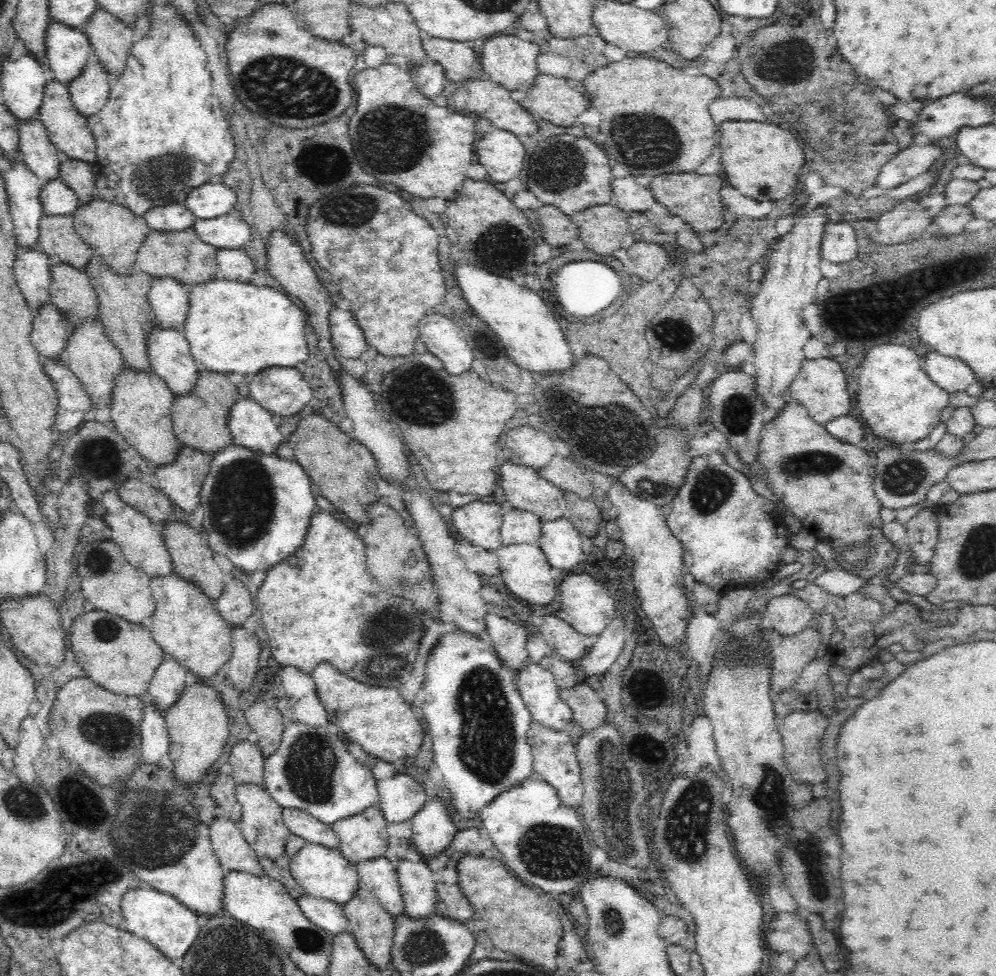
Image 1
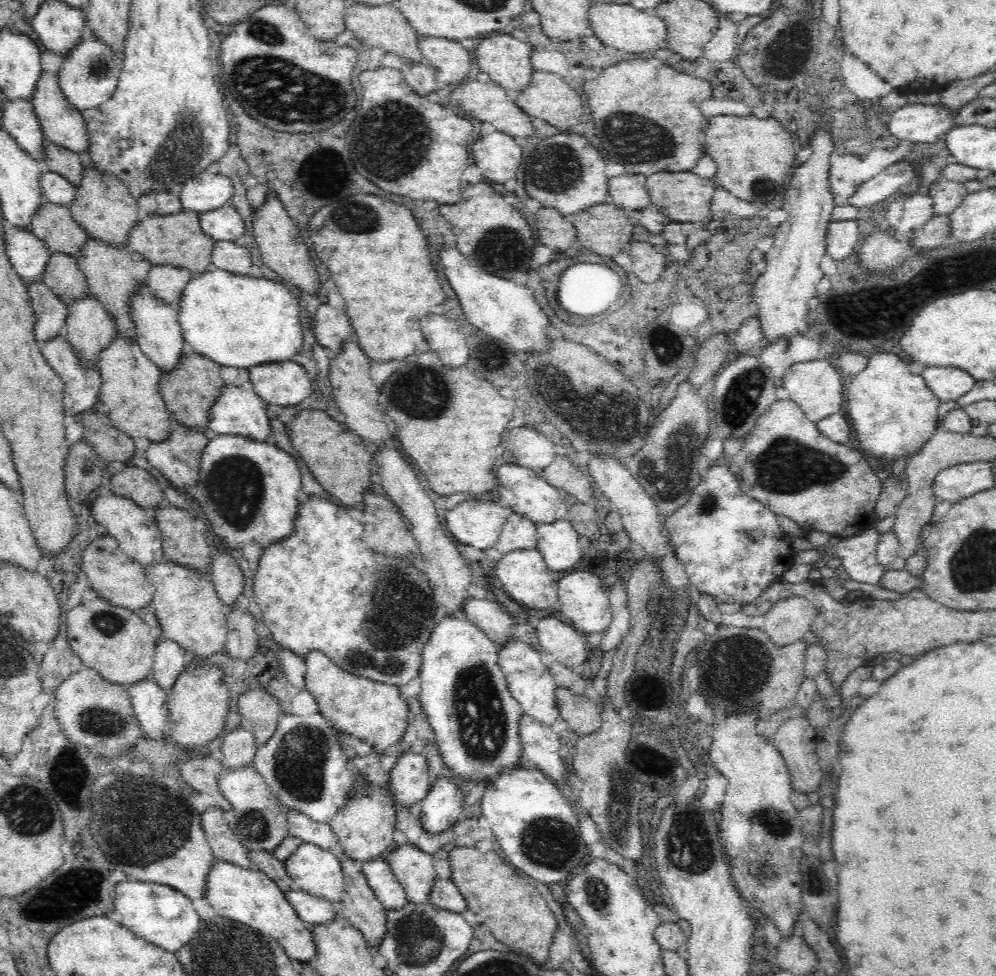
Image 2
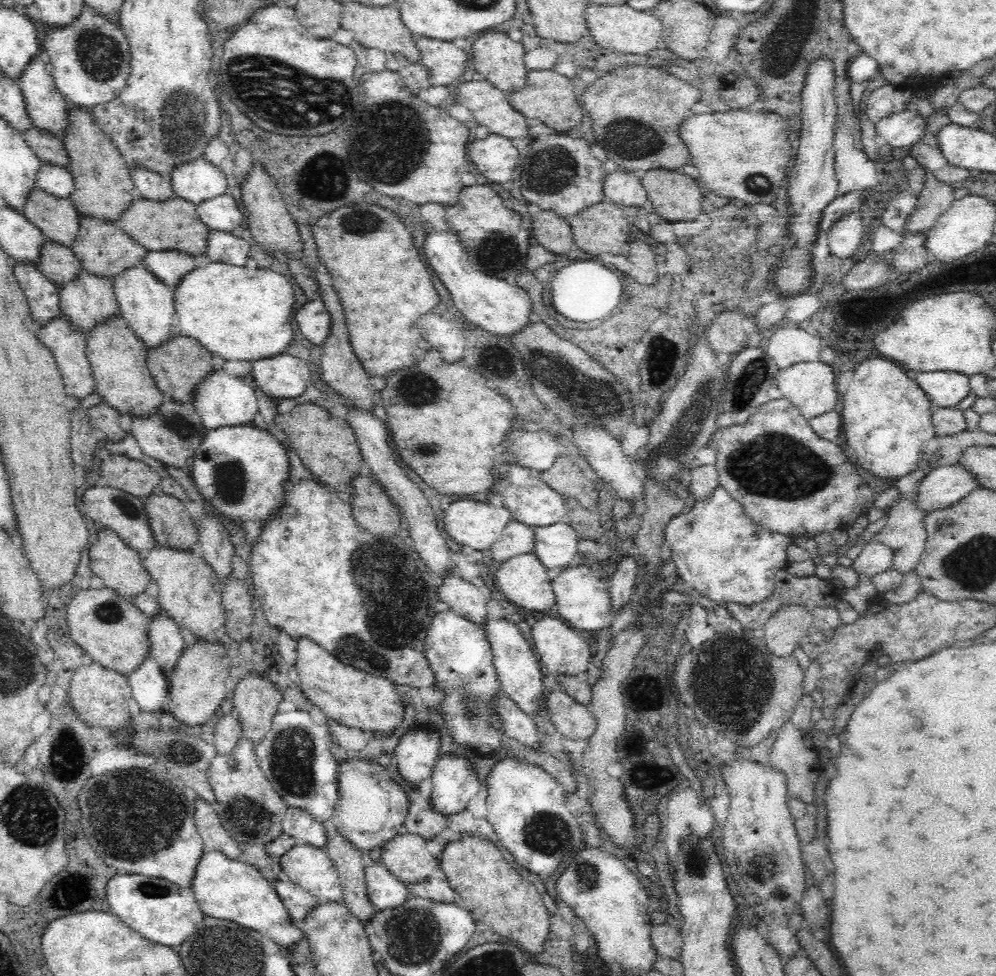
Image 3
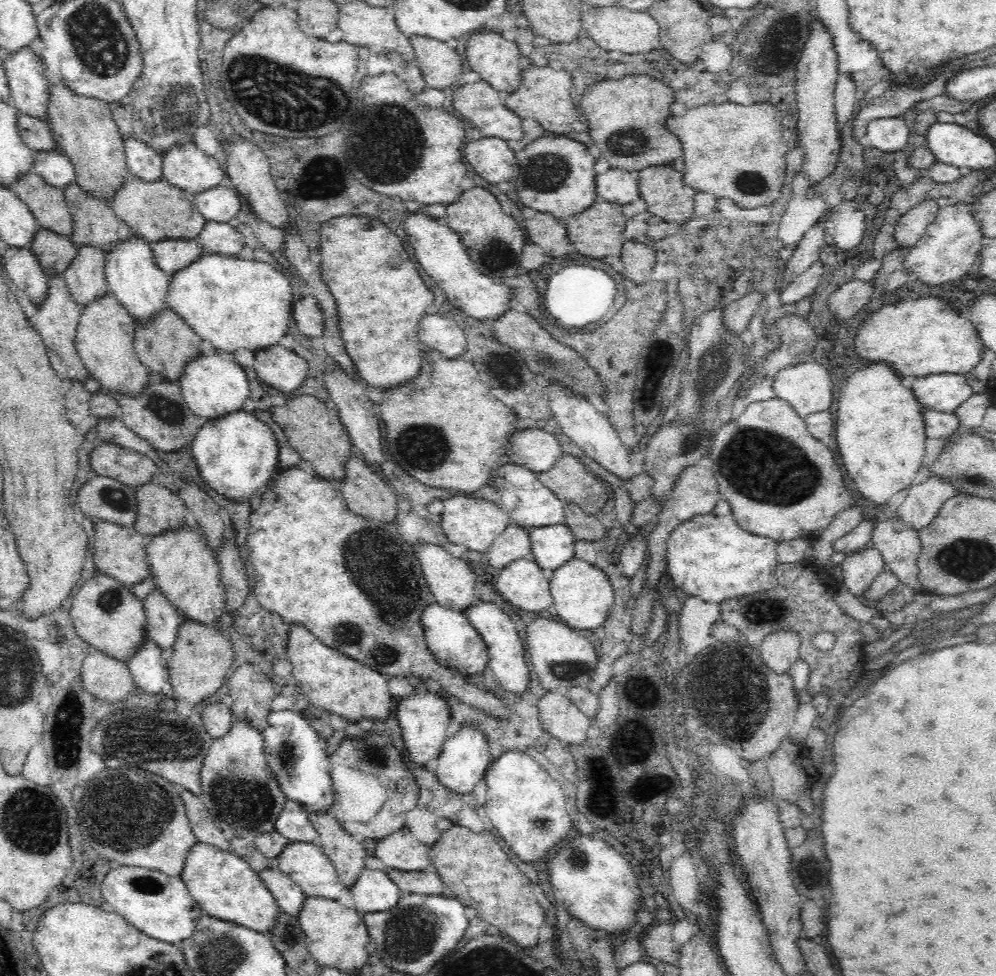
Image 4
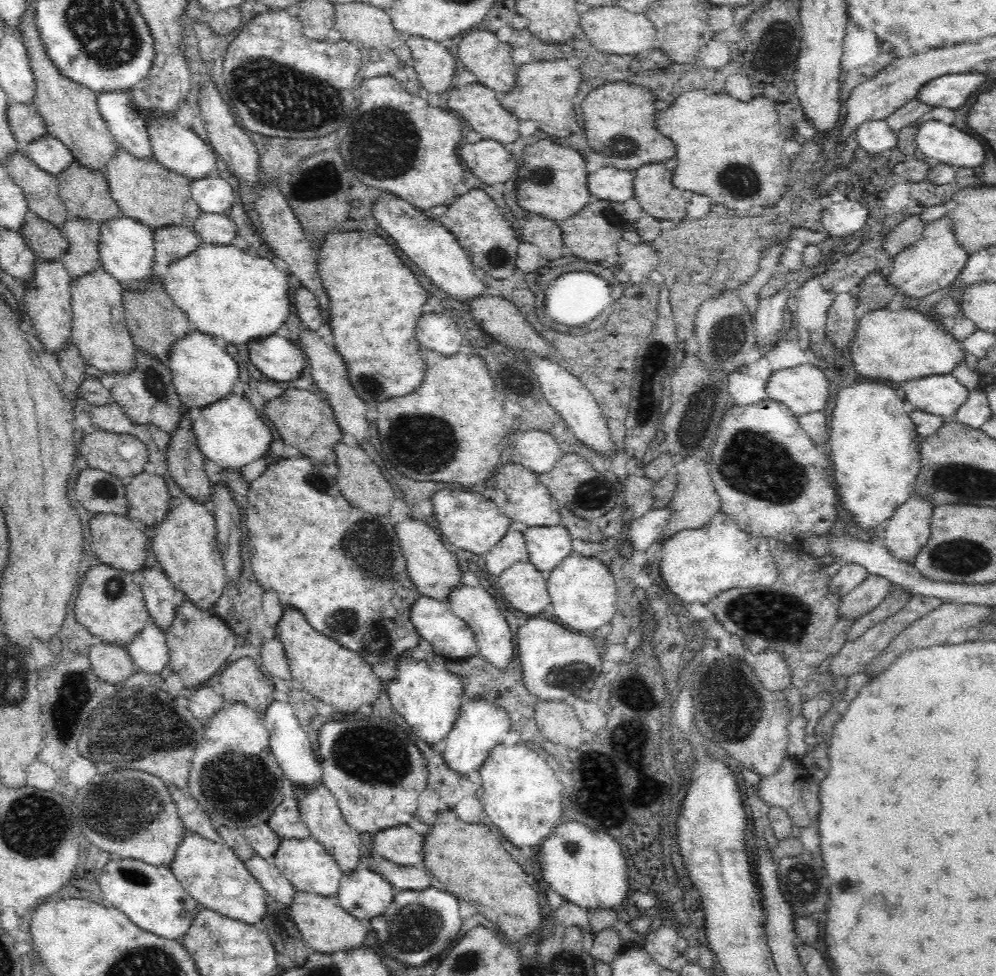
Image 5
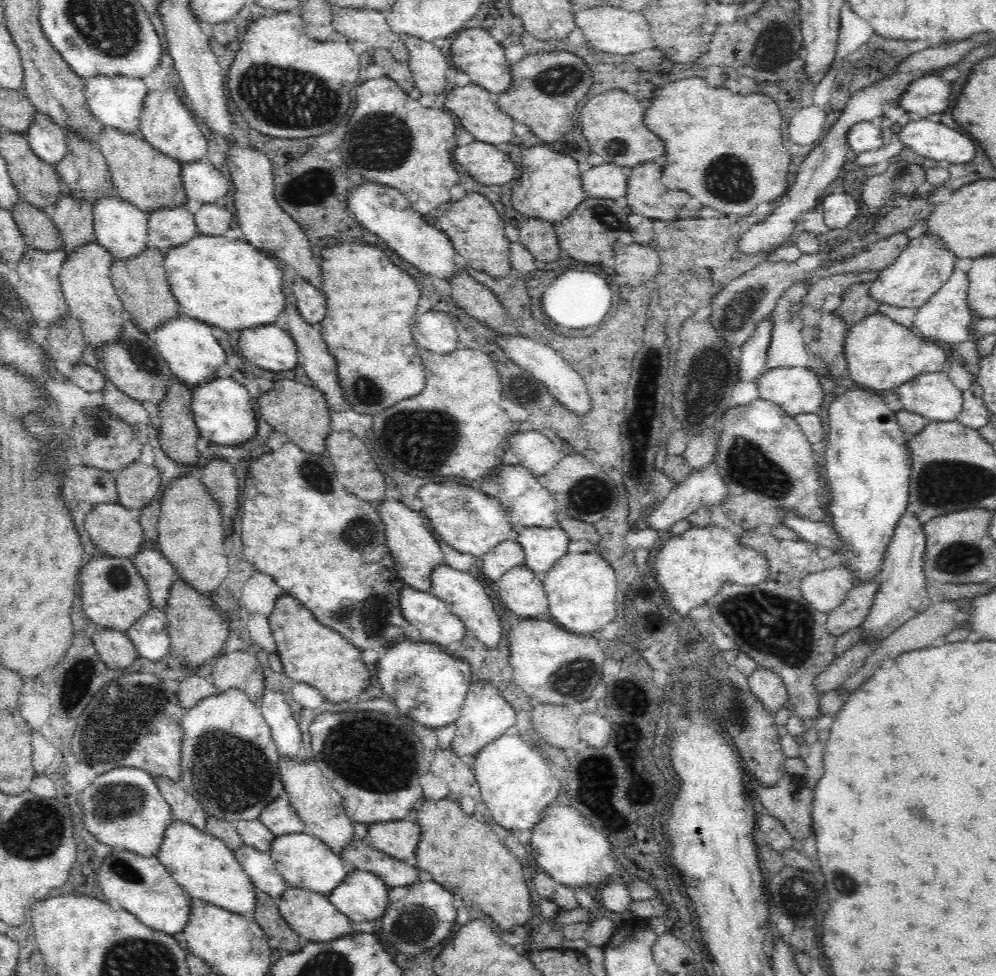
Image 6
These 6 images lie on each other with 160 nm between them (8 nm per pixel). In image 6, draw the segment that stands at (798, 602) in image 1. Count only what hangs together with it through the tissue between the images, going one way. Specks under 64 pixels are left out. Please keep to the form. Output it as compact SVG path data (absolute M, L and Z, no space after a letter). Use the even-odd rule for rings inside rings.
M758 667L747 679L749 692L758 697L758 701L771 715L775 716L789 700L787 690L778 673Z

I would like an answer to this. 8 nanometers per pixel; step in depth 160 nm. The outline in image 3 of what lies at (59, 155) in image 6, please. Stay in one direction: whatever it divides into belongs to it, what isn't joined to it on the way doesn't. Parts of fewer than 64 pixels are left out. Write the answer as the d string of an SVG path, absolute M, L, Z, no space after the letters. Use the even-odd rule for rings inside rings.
M42 160L36 178L36 186L60 198L67 198L75 189L75 178L68 166Z

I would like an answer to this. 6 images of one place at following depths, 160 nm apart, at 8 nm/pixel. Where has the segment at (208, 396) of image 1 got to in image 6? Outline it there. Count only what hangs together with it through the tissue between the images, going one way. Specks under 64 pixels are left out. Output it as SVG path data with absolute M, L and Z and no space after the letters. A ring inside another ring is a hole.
M146 244L140 254L130 258L113 258L111 266L111 279L126 313L134 319L136 326L151 336L161 323L180 316L182 312L169 285L163 260L164 254L157 247Z

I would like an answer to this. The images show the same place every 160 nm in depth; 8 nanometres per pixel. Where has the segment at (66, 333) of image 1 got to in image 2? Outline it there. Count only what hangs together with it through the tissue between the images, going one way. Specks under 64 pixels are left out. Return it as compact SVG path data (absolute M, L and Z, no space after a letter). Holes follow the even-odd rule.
M42 280L26 282L31 296L32 309L36 316L36 338L48 340L60 334L68 317L68 304Z

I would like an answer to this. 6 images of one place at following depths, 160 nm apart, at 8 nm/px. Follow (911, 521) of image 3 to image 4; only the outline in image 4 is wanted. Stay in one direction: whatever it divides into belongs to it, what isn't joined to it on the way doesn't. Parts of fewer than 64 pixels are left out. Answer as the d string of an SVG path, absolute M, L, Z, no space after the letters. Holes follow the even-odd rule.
M893 521L878 523L871 535L873 547L880 551L885 564L900 582L908 585L914 591L914 596L924 592L916 566L916 560L920 556L919 532L910 525Z

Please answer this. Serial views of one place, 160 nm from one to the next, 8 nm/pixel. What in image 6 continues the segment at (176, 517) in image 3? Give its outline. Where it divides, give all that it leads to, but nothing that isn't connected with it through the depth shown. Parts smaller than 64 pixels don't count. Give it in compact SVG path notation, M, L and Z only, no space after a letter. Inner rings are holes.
M141 459L115 472L115 477L119 502L126 508L138 511L161 493L158 469L142 463Z

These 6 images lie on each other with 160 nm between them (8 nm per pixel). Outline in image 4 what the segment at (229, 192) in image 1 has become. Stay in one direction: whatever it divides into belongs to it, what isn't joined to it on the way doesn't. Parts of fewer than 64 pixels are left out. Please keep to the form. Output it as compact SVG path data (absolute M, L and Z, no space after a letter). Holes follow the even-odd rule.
M194 140L170 146L161 157L163 177L193 194L221 184L224 178L224 166L208 156Z

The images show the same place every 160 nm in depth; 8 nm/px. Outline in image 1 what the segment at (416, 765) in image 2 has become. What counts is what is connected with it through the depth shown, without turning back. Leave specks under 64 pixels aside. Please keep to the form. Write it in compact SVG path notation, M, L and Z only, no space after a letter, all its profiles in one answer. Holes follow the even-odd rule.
M396 773L387 780L378 780L379 805L385 820L411 820L427 802L427 794L416 776Z

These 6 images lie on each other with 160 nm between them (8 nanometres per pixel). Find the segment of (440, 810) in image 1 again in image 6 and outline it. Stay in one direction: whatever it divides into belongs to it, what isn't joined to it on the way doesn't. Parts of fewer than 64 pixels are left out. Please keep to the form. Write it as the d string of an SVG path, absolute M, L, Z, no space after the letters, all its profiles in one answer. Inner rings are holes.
M480 680L469 686L460 718L456 719L457 731L451 742L453 751L457 754L475 756L494 738L504 734L516 722L516 711L504 698L501 690L490 680Z

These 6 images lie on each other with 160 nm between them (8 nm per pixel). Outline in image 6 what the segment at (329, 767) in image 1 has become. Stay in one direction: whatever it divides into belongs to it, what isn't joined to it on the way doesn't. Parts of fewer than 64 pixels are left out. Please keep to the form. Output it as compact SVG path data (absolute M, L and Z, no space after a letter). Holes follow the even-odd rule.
M264 686L259 703L261 713L270 727L279 754L286 754L292 758L303 758L308 755L308 749L303 744L302 731L288 706L287 699L288 695L283 687Z

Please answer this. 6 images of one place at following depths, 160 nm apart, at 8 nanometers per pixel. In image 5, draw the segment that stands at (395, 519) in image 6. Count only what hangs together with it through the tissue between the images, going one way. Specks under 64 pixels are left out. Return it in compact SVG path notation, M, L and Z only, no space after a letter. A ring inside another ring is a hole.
M414 515L396 522L393 526L400 549L402 549L402 555L406 557L405 567L408 577L412 579L418 593L429 598L446 601L449 591L453 590L452 586L462 582L458 563L456 563L452 552L444 545L446 541L438 531L433 529L432 525L423 519L415 518Z

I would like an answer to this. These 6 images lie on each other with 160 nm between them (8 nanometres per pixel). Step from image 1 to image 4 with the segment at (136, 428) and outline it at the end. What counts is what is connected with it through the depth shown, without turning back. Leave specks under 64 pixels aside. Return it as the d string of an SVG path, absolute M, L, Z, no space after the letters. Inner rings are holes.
M110 291L82 307L77 322L75 350L89 374L100 382L102 389L140 394L148 384L150 371L142 365L133 345L135 322L117 296Z

